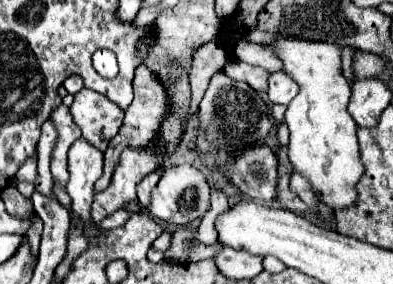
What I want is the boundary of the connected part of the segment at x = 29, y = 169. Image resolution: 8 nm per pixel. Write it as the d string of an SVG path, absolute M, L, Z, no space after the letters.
M36 154L24 162L24 166L18 170L16 178L18 180L28 180L28 182L34 182L34 176L36 176Z

